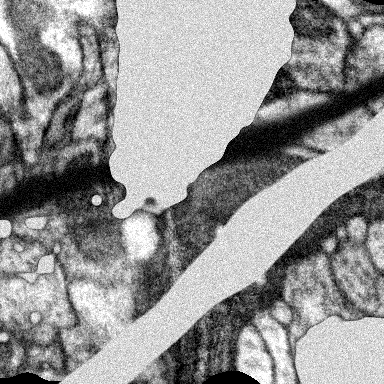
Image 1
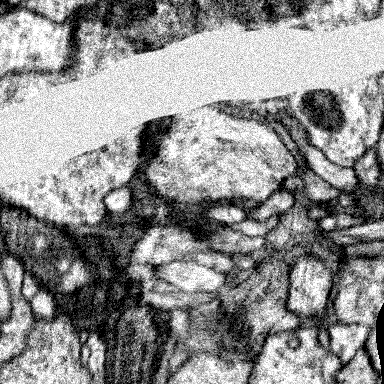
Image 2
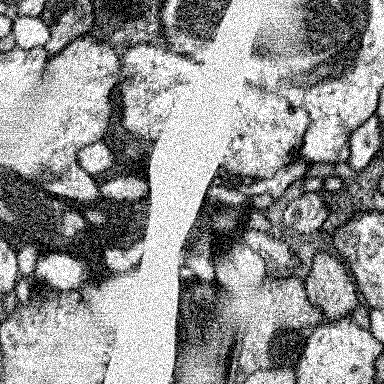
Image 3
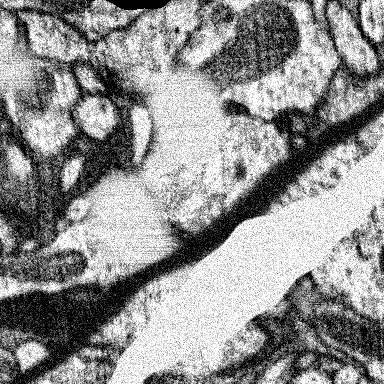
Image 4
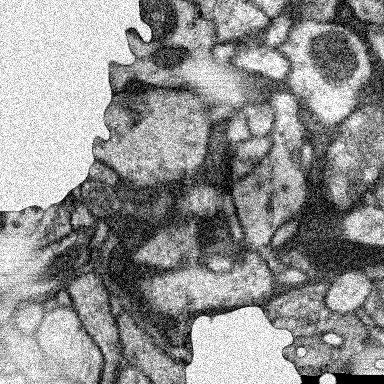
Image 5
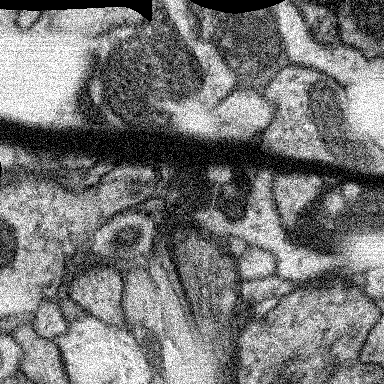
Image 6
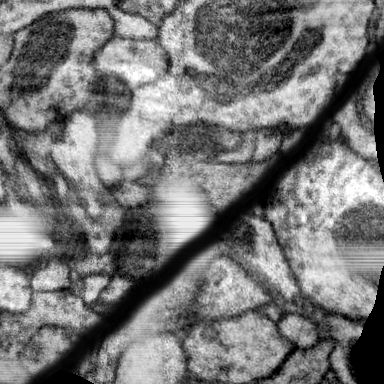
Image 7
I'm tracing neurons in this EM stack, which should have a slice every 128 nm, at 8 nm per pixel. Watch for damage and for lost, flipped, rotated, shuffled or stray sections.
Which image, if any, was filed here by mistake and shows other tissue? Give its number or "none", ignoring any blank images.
none

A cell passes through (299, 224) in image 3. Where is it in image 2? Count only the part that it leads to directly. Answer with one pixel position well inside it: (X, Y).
(379, 228)

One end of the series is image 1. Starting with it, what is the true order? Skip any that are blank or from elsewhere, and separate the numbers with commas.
1, 2, 3, 6, 7, 5, 4

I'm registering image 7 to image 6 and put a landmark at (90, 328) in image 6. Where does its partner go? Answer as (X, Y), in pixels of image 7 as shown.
(265, 318)

